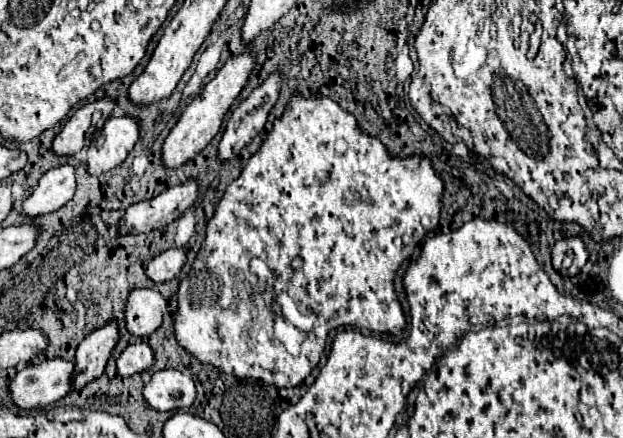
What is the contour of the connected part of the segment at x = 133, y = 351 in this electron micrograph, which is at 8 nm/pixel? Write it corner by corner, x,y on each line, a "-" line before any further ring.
136,342
130,344
118,358
118,372
122,376
134,376
140,374
144,370
150,370
154,366
156,358
154,358
154,350
144,344
144,342

